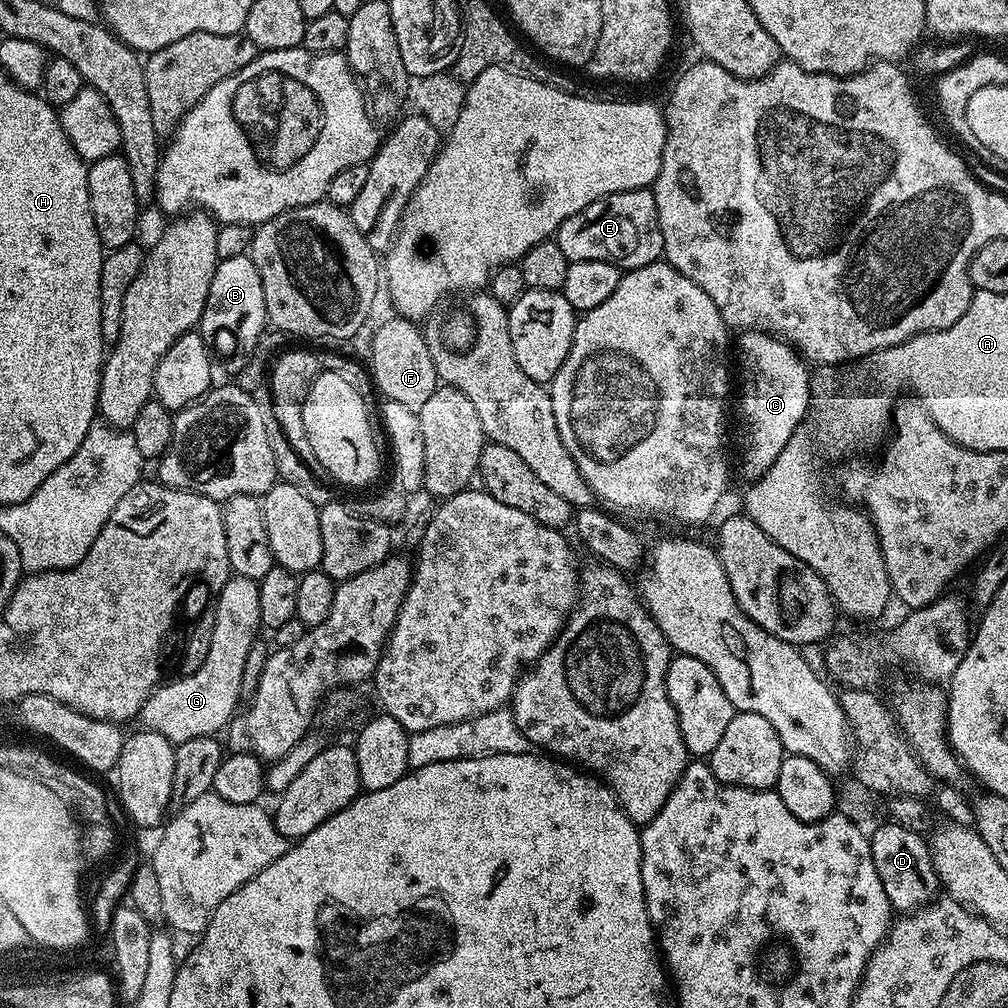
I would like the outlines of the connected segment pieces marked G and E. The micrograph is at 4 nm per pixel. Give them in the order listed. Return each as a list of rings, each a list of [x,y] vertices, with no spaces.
[[[229,575],[228,581],[215,593],[216,605],[214,605],[214,634],[210,638],[210,654],[206,654],[206,662],[198,666],[196,672],[181,675],[181,680],[172,680],[161,683],[152,697],[144,703],[144,709],[138,717],[139,723],[147,731],[157,732],[171,742],[178,745],[182,742],[190,742],[190,738],[202,738],[203,736],[216,736],[223,733],[228,727],[229,720],[236,715],[242,704],[240,691],[242,690],[242,669],[246,667],[246,654],[250,654],[250,646],[258,639],[258,633],[262,625],[258,614],[258,590],[257,581],[241,576]]]
[[[651,187],[615,192],[606,198],[590,202],[590,206],[578,210],[578,214],[562,222],[554,239],[558,246],[562,246],[562,254],[566,254],[570,262],[573,260],[610,262],[621,270],[653,264],[664,255],[662,230]]]

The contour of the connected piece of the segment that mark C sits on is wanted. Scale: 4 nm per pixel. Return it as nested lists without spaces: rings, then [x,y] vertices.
[[[744,330],[740,336],[740,376],[738,372],[738,392],[740,388],[740,420],[744,423],[744,453],[740,456],[740,472],[745,481],[760,480],[778,462],[778,454],[786,450],[786,442],[794,433],[801,431],[804,415],[809,415],[813,403],[813,377],[808,377],[809,365],[805,363],[793,345],[769,336],[767,332]]]

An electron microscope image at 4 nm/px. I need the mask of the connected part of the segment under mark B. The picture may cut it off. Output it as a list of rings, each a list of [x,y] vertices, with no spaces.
[[[251,255],[220,260],[198,325],[200,337],[215,351],[217,348],[220,352],[232,352],[237,348],[240,352],[251,354],[268,327],[266,294],[262,294],[262,278],[258,278],[258,266],[254,266]]]

